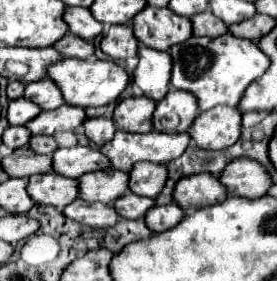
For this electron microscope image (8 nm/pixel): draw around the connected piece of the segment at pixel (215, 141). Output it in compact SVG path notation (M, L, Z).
M218 106L200 112L188 130L192 140L204 150L224 150L238 142L242 132L242 114L238 108Z

